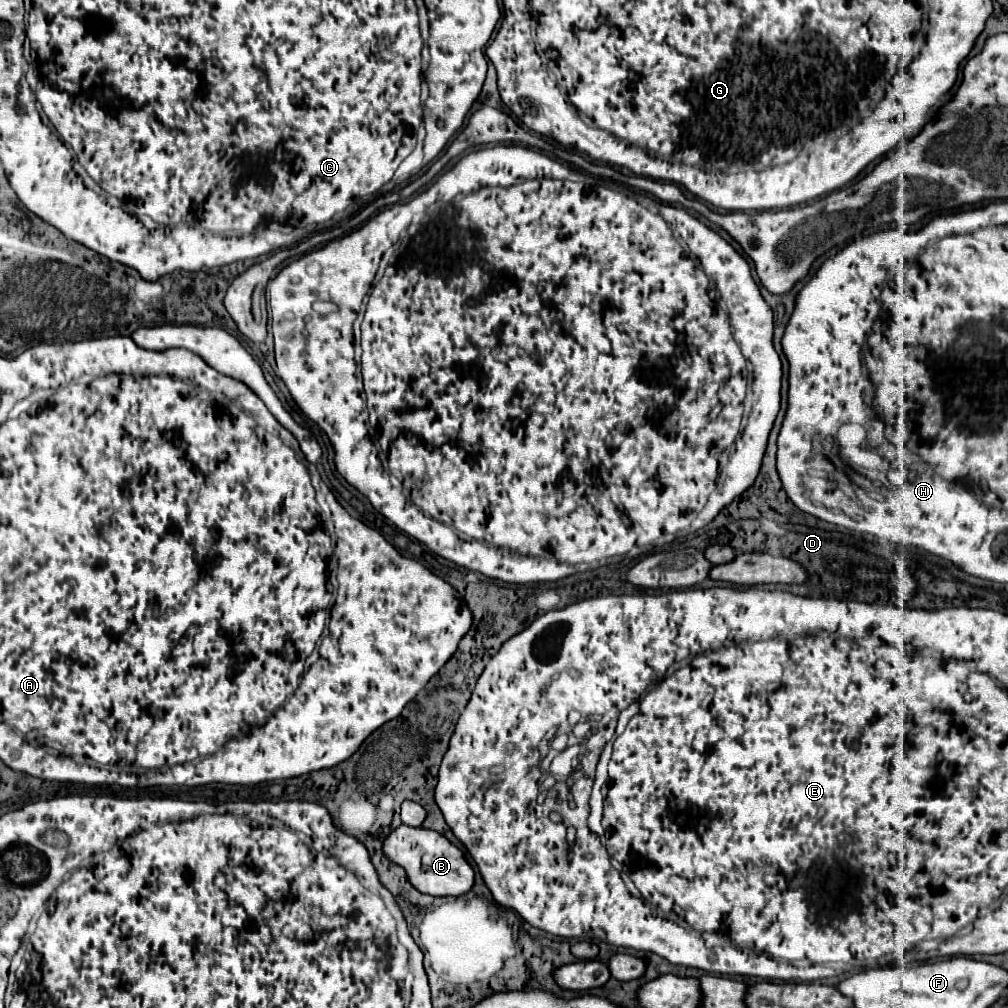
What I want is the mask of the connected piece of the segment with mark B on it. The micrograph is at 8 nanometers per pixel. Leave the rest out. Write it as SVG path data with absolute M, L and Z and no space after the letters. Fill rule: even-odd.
M399 825L395 831L391 831L383 839L383 855L391 863L401 865L411 885L419 893L425 893L425 895L433 895L433 897L465 895L473 887L473 881L475 881L475 873L471 865L465 861L463 853L437 831Z

